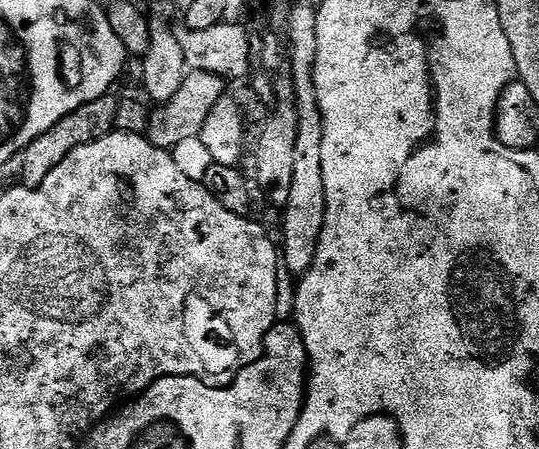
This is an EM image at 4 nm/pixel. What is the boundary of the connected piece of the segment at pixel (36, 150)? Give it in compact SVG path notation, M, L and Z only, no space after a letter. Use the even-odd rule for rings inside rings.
M113 94L100 96L79 106L79 110L67 114L59 122L55 122L55 126L51 126L47 134L39 134L39 138L35 138L35 142L31 142L31 146L27 146L20 154L20 183L27 188L38 188L43 178L47 178L47 174L51 174L51 170L55 170L55 166L59 166L59 162L63 162L63 158L71 154L71 150L79 150L79 146L87 146L114 132L118 103L118 97L113 97Z

